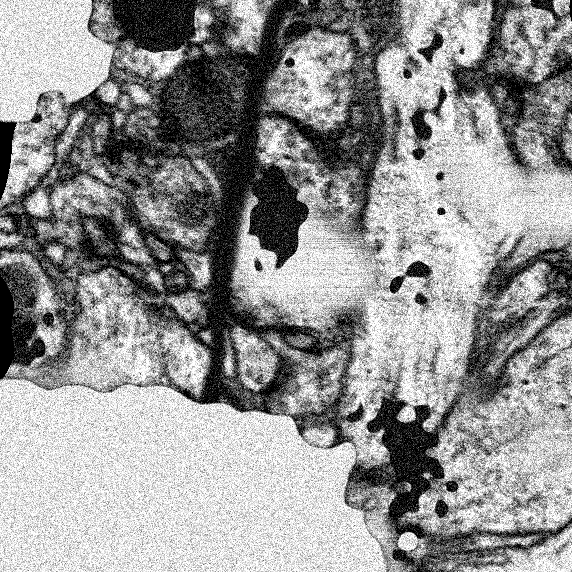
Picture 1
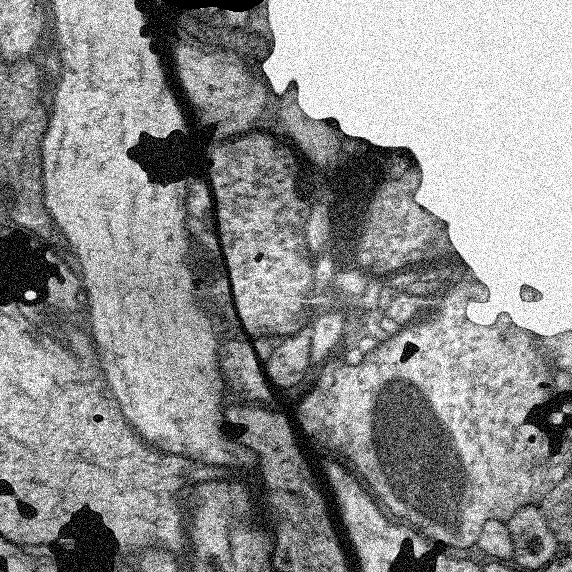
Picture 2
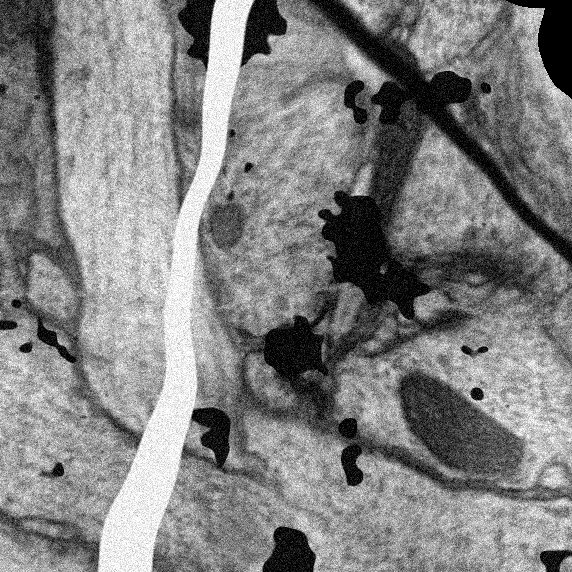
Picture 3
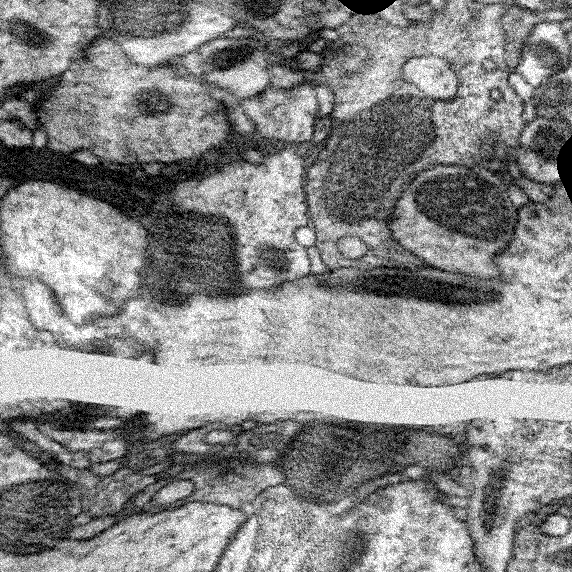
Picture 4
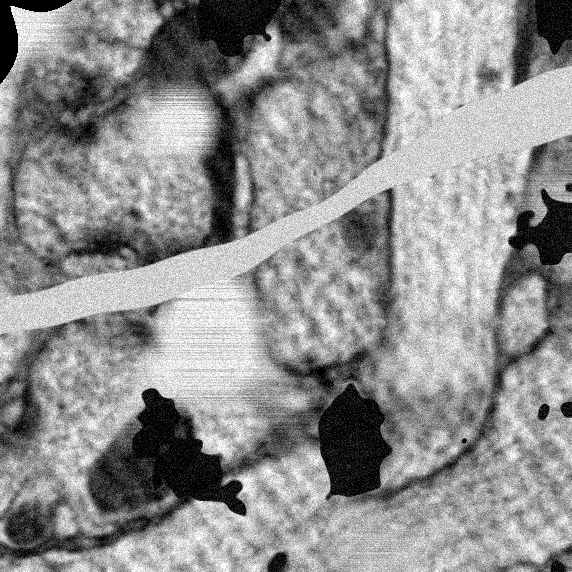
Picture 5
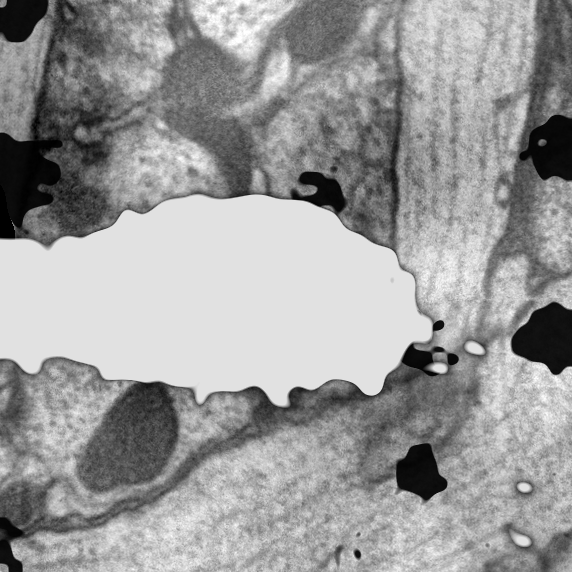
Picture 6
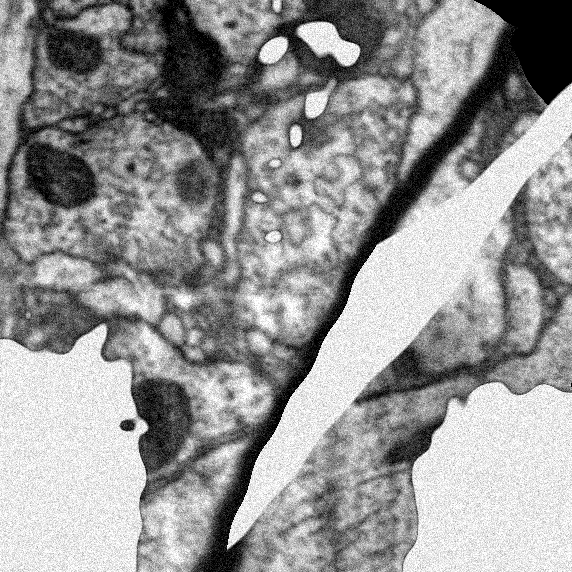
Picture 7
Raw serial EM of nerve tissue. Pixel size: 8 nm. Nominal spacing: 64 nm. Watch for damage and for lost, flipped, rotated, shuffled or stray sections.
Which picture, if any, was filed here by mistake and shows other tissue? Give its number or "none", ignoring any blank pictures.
4

